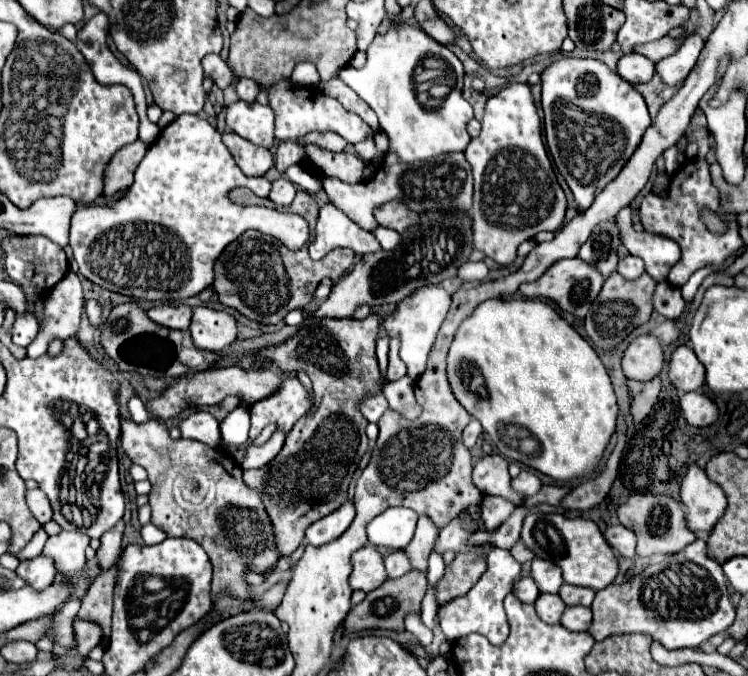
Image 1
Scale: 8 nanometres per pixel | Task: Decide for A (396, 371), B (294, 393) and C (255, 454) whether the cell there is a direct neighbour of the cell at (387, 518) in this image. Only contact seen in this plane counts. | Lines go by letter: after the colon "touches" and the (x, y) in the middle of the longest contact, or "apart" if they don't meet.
A: apart
B: apart
C: apart

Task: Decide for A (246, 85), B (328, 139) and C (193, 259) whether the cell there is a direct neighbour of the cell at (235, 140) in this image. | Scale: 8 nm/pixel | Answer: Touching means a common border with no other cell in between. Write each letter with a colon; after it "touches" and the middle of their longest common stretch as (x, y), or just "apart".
A: apart
B: apart
C: touches (235, 160)

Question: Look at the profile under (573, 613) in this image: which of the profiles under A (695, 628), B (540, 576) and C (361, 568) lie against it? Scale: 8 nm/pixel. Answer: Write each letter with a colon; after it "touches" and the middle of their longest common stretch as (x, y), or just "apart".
A: touches (592, 619)
B: apart
C: apart

